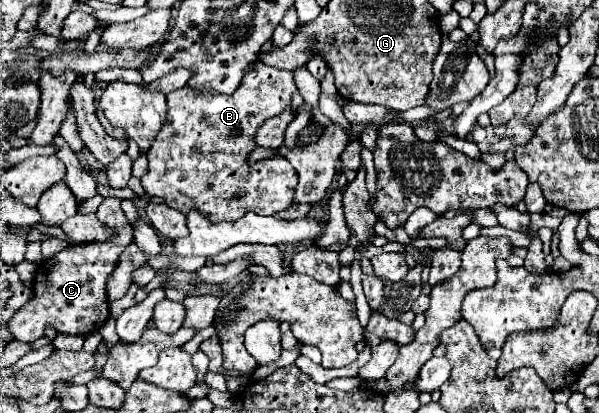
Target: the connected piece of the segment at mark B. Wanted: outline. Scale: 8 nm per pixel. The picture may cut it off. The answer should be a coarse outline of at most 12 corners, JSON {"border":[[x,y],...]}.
{"border":[[255,62],[231,96],[169,92],[145,192],[211,222],[289,208],[297,172],[253,166],[291,72]]}

